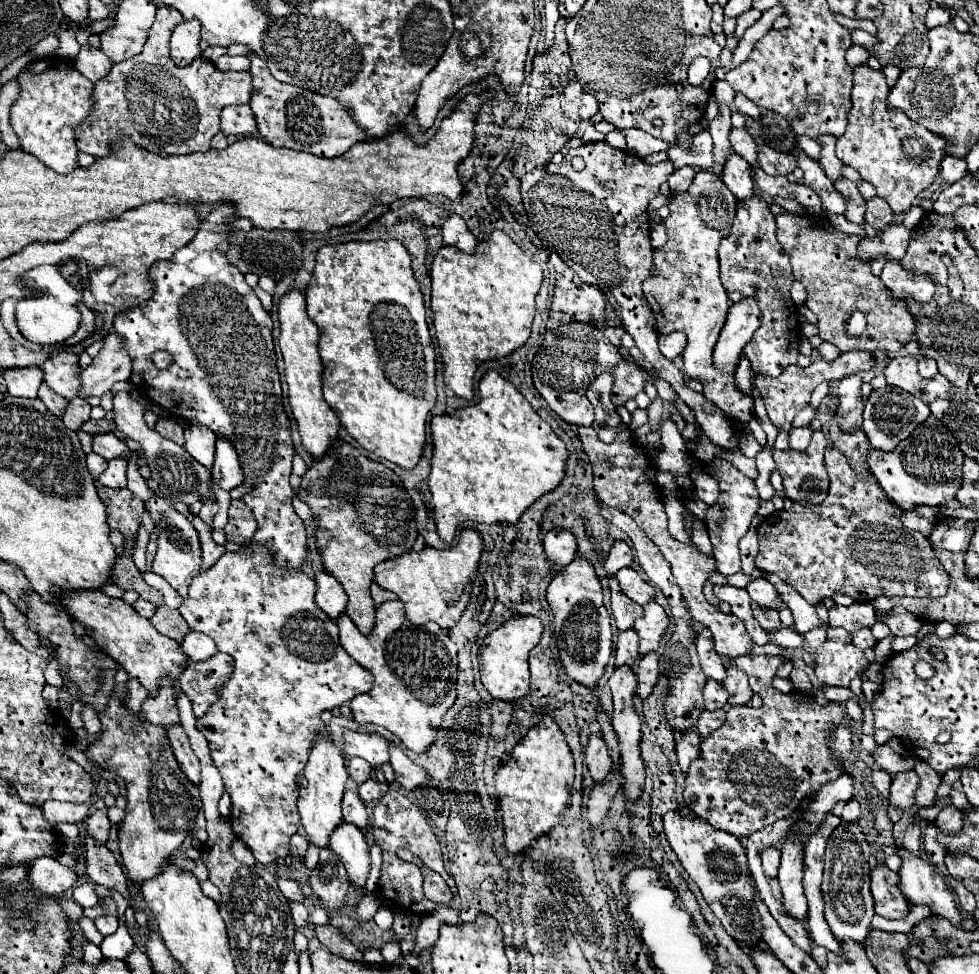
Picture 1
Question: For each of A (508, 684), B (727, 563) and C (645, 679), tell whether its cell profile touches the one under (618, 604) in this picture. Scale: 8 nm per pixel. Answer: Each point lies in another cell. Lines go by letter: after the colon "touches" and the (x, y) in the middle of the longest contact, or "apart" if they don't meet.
A: apart
B: apart
C: apart

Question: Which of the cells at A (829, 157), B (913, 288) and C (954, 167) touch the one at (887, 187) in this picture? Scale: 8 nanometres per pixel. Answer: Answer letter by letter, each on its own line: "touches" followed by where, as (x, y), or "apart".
A: touches (837, 155)
B: apart
C: touches (939, 165)

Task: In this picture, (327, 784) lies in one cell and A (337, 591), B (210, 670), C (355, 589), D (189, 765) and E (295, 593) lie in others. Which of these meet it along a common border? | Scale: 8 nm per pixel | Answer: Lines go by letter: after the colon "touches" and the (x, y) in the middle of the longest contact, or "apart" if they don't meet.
A: apart
B: apart
C: apart
D: apart
E: touches (310, 750)

